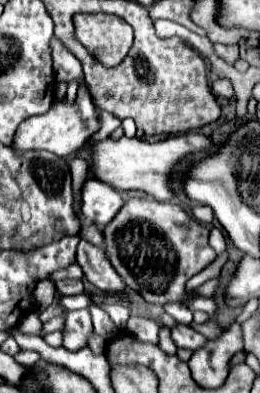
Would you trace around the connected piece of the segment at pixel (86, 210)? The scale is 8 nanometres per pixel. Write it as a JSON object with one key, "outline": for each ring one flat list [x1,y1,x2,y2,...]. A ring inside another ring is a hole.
{"outline":[[88,178,82,186,82,214,86,222,104,228,122,208,122,196,108,184]]}

